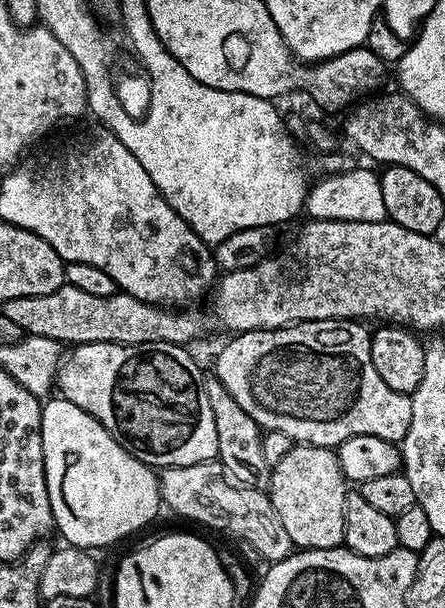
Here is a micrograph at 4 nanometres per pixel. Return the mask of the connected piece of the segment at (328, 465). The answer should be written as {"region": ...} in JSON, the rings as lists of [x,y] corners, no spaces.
{"region":[[[296,443],[289,453],[280,457],[280,462],[272,465],[272,480],[268,482],[267,495],[272,501],[286,535],[290,535],[293,546],[302,549],[339,549],[344,545],[344,508],[350,492],[349,482],[344,480],[344,472],[332,449],[323,449],[321,445]]]}

